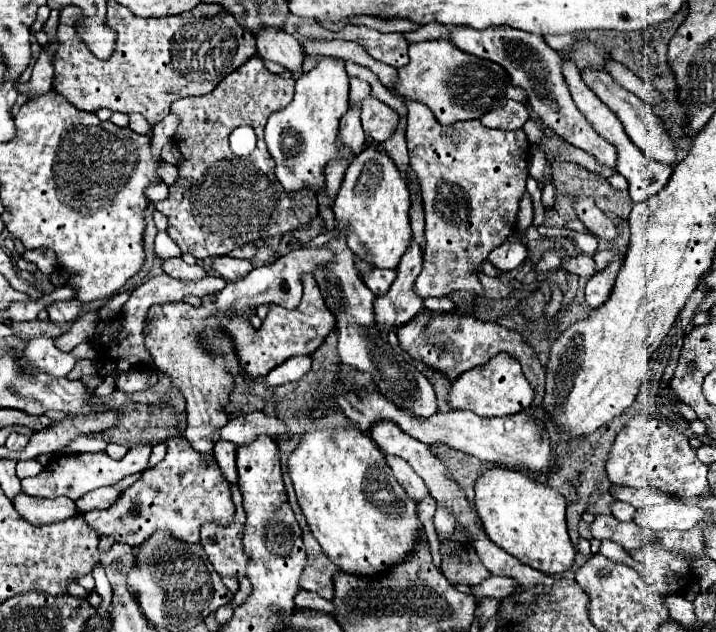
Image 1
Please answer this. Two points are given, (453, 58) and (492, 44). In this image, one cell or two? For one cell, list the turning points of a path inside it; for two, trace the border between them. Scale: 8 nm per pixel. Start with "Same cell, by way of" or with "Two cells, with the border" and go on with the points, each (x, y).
Two cells, with the border (447, 39), (457, 49), (465, 53), (470, 53), (475, 55), (475, 57), (494, 61), (502, 65), (510, 73), (513, 85), (524, 89)

